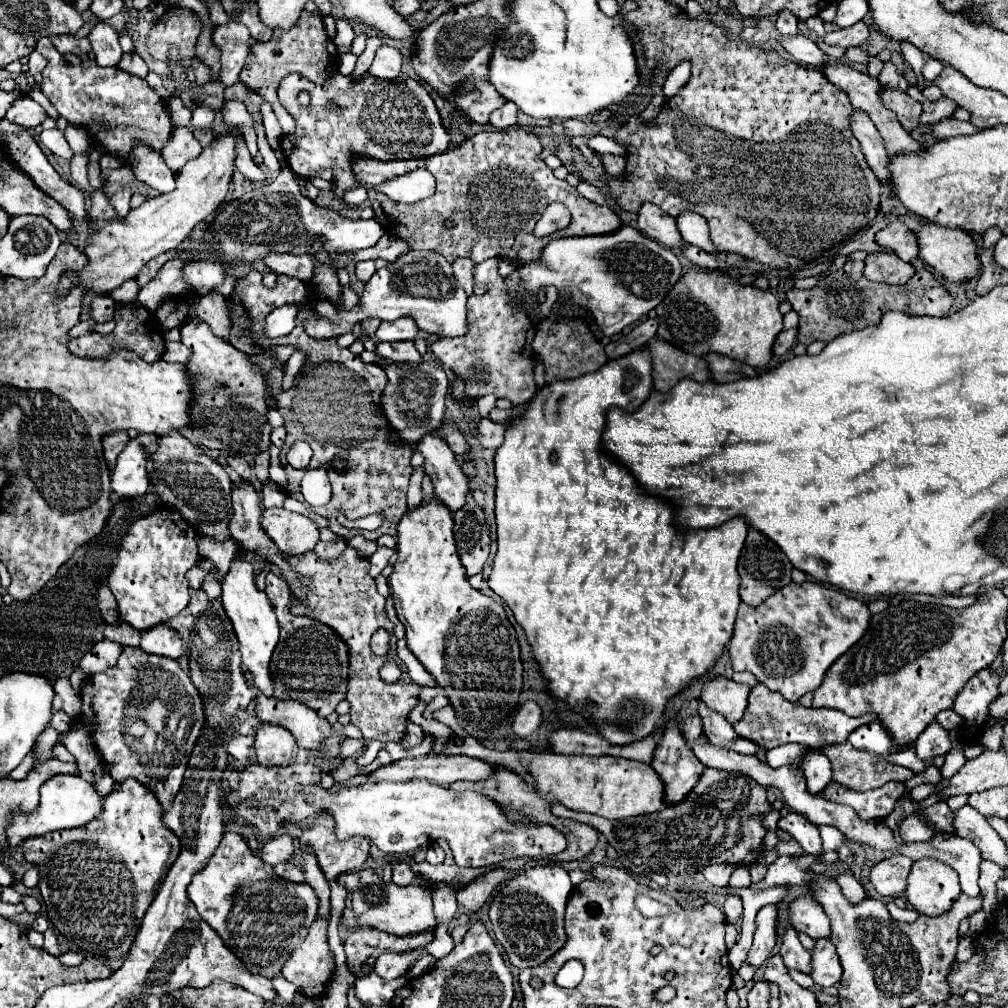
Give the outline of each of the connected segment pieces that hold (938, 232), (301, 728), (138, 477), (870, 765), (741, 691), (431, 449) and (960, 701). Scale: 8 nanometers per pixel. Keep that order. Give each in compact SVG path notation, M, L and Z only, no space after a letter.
M921 220L921 226L917 230L917 242L919 242L919 258L925 260L927 266L931 266L937 274L941 274L949 282L969 282L977 276L981 262L977 256L977 244L971 234L967 234L961 228L945 228L939 224L931 224L927 220Z
M257 692L255 716L265 724L277 724L289 730L299 748L315 750L321 738L331 734L331 724L311 708L295 700L275 700Z
M139 434L137 438L129 440L127 448L119 454L117 464L111 472L111 490L119 500L139 498L147 492L149 480L145 472L147 464L147 450L155 452L157 436L153 434Z
M849 742L829 744L819 752L831 762L831 782L837 782L849 790L873 790L887 782L903 782L913 776L907 768L891 764L881 756L873 756L869 750L857 750Z
M711 678L707 680L701 700L715 712L727 718L729 724L735 724L743 718L745 706L747 706L747 696L749 696L749 686L747 684L737 684L731 682L729 678Z
M429 434L425 440L421 440L421 444L417 444L417 450L425 456L425 472L433 480L435 496L451 510L461 510L467 504L471 484L459 468L453 452L449 452L445 440Z
M985 668L957 694L953 710L963 718L963 724L957 730L957 738L963 746L975 744L981 738L989 722L989 704L999 696L999 682L1001 674L993 668Z

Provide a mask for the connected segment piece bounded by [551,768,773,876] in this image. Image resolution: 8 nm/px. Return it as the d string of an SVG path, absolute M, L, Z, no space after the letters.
M705 768L699 784L693 788L693 792L685 798L685 802L677 804L677 806L665 806L659 812L653 814L645 814L645 816L633 816L629 820L605 820L601 816L587 816L583 812L573 812L567 810L561 804L553 804L551 810L555 816L561 818L571 818L577 822L585 822L595 826L607 840L609 844L617 850L619 860L623 864L623 868L631 874L639 874L639 876L649 876L653 872L659 874L691 874L691 872L699 872L707 866L709 856L715 856L717 852L725 852L727 848L733 846L733 840L739 836L739 820L743 816L765 816L773 806L767 800L767 788L757 784L753 778L741 774L741 772L725 772L725 770L715 770L715 768Z

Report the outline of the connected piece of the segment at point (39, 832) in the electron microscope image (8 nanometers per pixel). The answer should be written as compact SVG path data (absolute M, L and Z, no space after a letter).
M53 776L41 786L39 794L41 796L39 796L37 810L29 812L29 814L17 810L13 814L13 820L11 820L11 824L7 826L7 832L5 832L9 850L19 848L23 844L23 840L27 840L31 836L43 836L43 834L53 832L53 830L85 826L89 820L93 820L101 812L103 796L99 796L95 792L95 788L89 782L85 782L81 776Z

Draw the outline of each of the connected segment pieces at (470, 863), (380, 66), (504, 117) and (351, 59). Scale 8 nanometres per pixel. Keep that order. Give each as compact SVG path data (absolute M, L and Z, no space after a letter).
M291 762L287 766L247 764L239 776L239 788L227 792L225 806L233 808L245 824L257 828L257 836L263 840L275 838L279 824L299 824L315 814L333 816L339 842L361 836L385 854L405 854L445 838L461 868L493 866L521 856L559 854L567 844L565 836L553 826L511 824L493 800L477 792L453 792L427 780L361 782L339 792L327 792L321 786L321 768L313 762Z
M381 46L375 52L375 60L369 66L367 74L381 80L393 80L401 72L401 64L403 64L403 56L399 54L397 48Z
M505 102L501 108L493 110L489 116L489 124L497 130L507 130L517 124L517 106L513 102Z
M341 54L339 56L339 72L343 76L349 76L353 66L355 66L355 62L357 62L357 56L353 56L353 54Z

